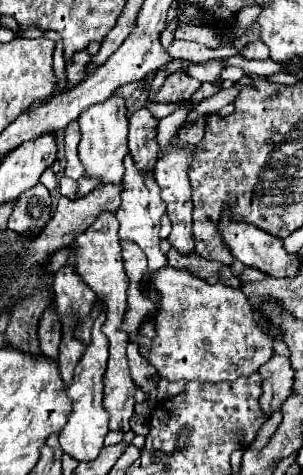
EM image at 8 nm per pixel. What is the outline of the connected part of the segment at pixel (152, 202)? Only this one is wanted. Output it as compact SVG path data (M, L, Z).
M133 155L125 157L125 177L123 177L123 191L121 191L121 207L115 213L117 221L121 223L119 227L119 237L133 241L139 245L139 249L147 255L147 275L153 275L155 271L159 271L161 267L167 265L167 257L163 255L163 251L159 249L159 219L165 213L165 203L161 201L161 193L157 189L157 181L155 181L155 173L153 171L141 171L135 165Z

